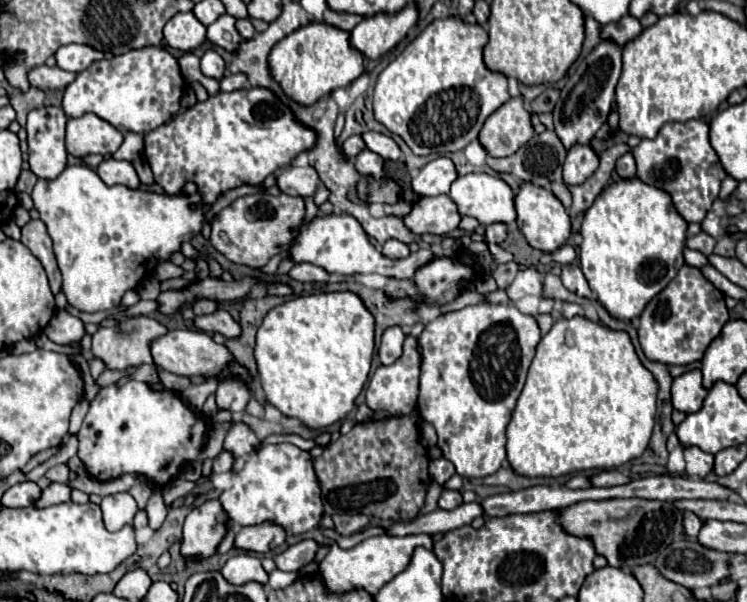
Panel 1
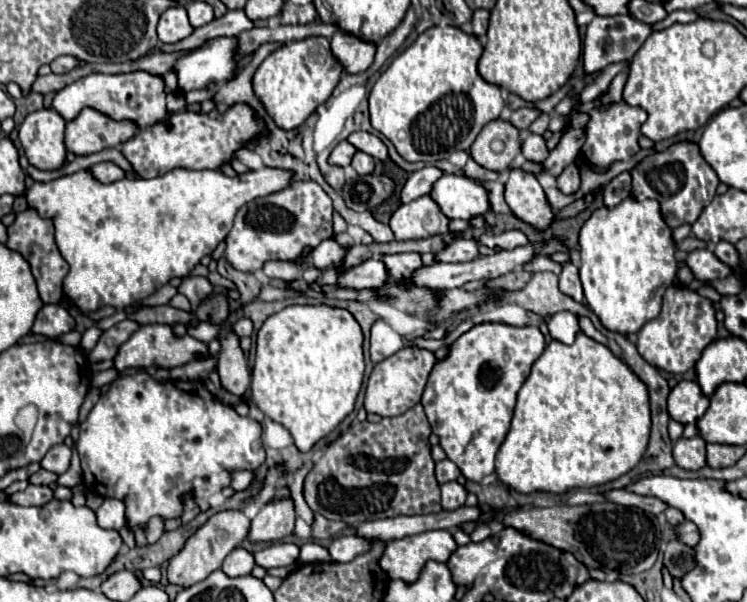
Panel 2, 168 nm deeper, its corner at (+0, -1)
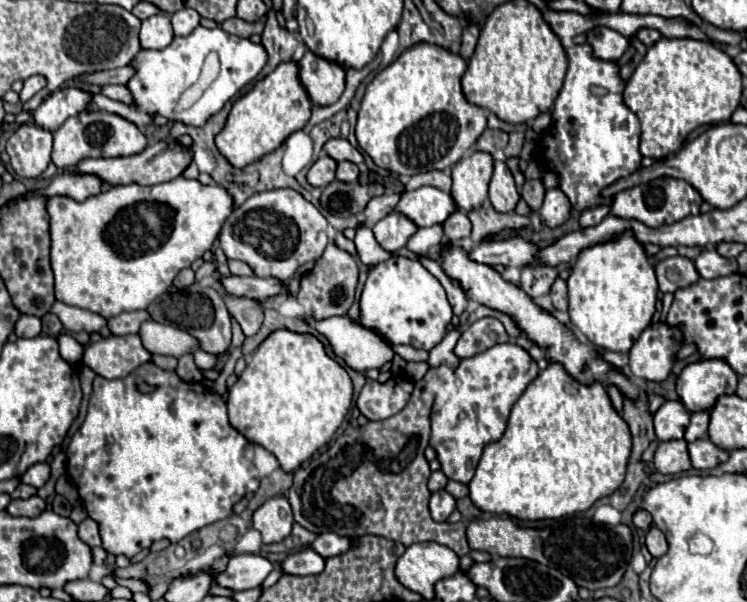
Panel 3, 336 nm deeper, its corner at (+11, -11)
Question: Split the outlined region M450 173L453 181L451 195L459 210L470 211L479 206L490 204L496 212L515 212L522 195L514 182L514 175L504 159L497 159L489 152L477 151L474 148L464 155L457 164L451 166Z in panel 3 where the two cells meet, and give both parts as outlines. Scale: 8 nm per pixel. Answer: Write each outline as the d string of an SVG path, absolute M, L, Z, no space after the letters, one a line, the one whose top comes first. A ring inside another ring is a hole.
M472 149L451 166L451 195L459 210L470 211L488 204L489 185L494 172L496 156Z
M497 159L489 185L489 201L496 212L515 212L521 197L521 191L514 182L514 175L506 165L504 159Z

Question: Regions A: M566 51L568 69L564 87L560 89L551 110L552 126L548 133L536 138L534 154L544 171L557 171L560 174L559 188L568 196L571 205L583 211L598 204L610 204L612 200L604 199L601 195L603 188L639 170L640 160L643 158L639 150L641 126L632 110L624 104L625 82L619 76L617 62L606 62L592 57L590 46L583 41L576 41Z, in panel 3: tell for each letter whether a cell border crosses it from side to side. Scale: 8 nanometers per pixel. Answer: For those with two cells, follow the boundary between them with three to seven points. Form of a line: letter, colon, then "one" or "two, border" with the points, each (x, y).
A: one

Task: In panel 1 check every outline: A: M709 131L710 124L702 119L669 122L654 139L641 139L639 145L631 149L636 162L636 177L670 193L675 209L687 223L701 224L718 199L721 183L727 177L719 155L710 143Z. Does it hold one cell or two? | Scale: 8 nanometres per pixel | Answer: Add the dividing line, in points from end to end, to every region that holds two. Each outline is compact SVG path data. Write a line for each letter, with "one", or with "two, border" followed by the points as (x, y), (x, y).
A: one

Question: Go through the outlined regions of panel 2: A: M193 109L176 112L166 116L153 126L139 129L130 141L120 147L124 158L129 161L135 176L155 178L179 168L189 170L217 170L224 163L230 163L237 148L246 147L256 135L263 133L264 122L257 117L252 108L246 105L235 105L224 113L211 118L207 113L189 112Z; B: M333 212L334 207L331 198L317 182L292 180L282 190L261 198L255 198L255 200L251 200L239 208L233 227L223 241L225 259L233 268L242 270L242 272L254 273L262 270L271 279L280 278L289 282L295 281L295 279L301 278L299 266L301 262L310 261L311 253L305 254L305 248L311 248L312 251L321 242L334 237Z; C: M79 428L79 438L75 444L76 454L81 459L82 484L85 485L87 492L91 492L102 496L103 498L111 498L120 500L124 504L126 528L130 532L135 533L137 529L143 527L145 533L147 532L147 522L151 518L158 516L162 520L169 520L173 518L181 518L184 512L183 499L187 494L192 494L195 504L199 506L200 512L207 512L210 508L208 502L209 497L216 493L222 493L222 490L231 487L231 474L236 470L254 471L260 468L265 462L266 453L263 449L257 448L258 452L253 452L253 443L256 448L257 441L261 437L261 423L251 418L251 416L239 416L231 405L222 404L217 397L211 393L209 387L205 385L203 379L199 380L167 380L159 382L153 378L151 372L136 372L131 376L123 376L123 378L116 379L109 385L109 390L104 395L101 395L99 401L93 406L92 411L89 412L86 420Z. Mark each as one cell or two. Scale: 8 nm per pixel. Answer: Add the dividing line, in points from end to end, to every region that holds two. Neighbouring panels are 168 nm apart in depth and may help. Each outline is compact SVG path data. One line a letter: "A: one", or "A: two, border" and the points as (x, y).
A: one
B: two, border (298, 266), (291, 261), (267, 260), (262, 264), (261, 269)
C: one

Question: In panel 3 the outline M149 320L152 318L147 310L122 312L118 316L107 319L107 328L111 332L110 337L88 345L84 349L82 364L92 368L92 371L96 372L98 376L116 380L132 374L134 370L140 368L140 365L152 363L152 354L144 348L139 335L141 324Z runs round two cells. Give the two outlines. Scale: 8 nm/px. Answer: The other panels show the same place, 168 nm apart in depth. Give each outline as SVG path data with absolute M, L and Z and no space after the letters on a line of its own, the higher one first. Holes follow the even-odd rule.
M147 310L122 312L118 316L107 319L107 328L111 335L126 336L127 334L137 334L141 328L141 324L152 320Z
M139 333L110 335L84 349L83 365L96 375L116 380L132 374L140 365L152 363L152 354L144 348Z

